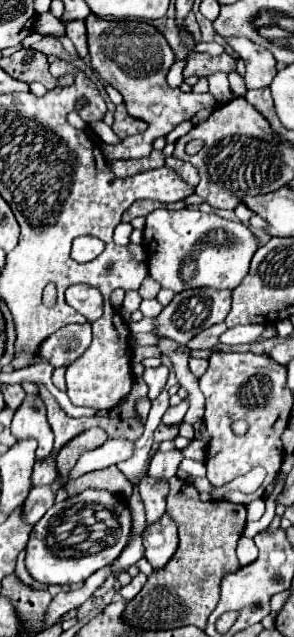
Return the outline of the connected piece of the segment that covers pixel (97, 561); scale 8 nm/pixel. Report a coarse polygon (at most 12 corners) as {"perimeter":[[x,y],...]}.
{"perimeter":[[109,491],[55,503],[25,567],[83,583],[127,545],[131,511]]}

